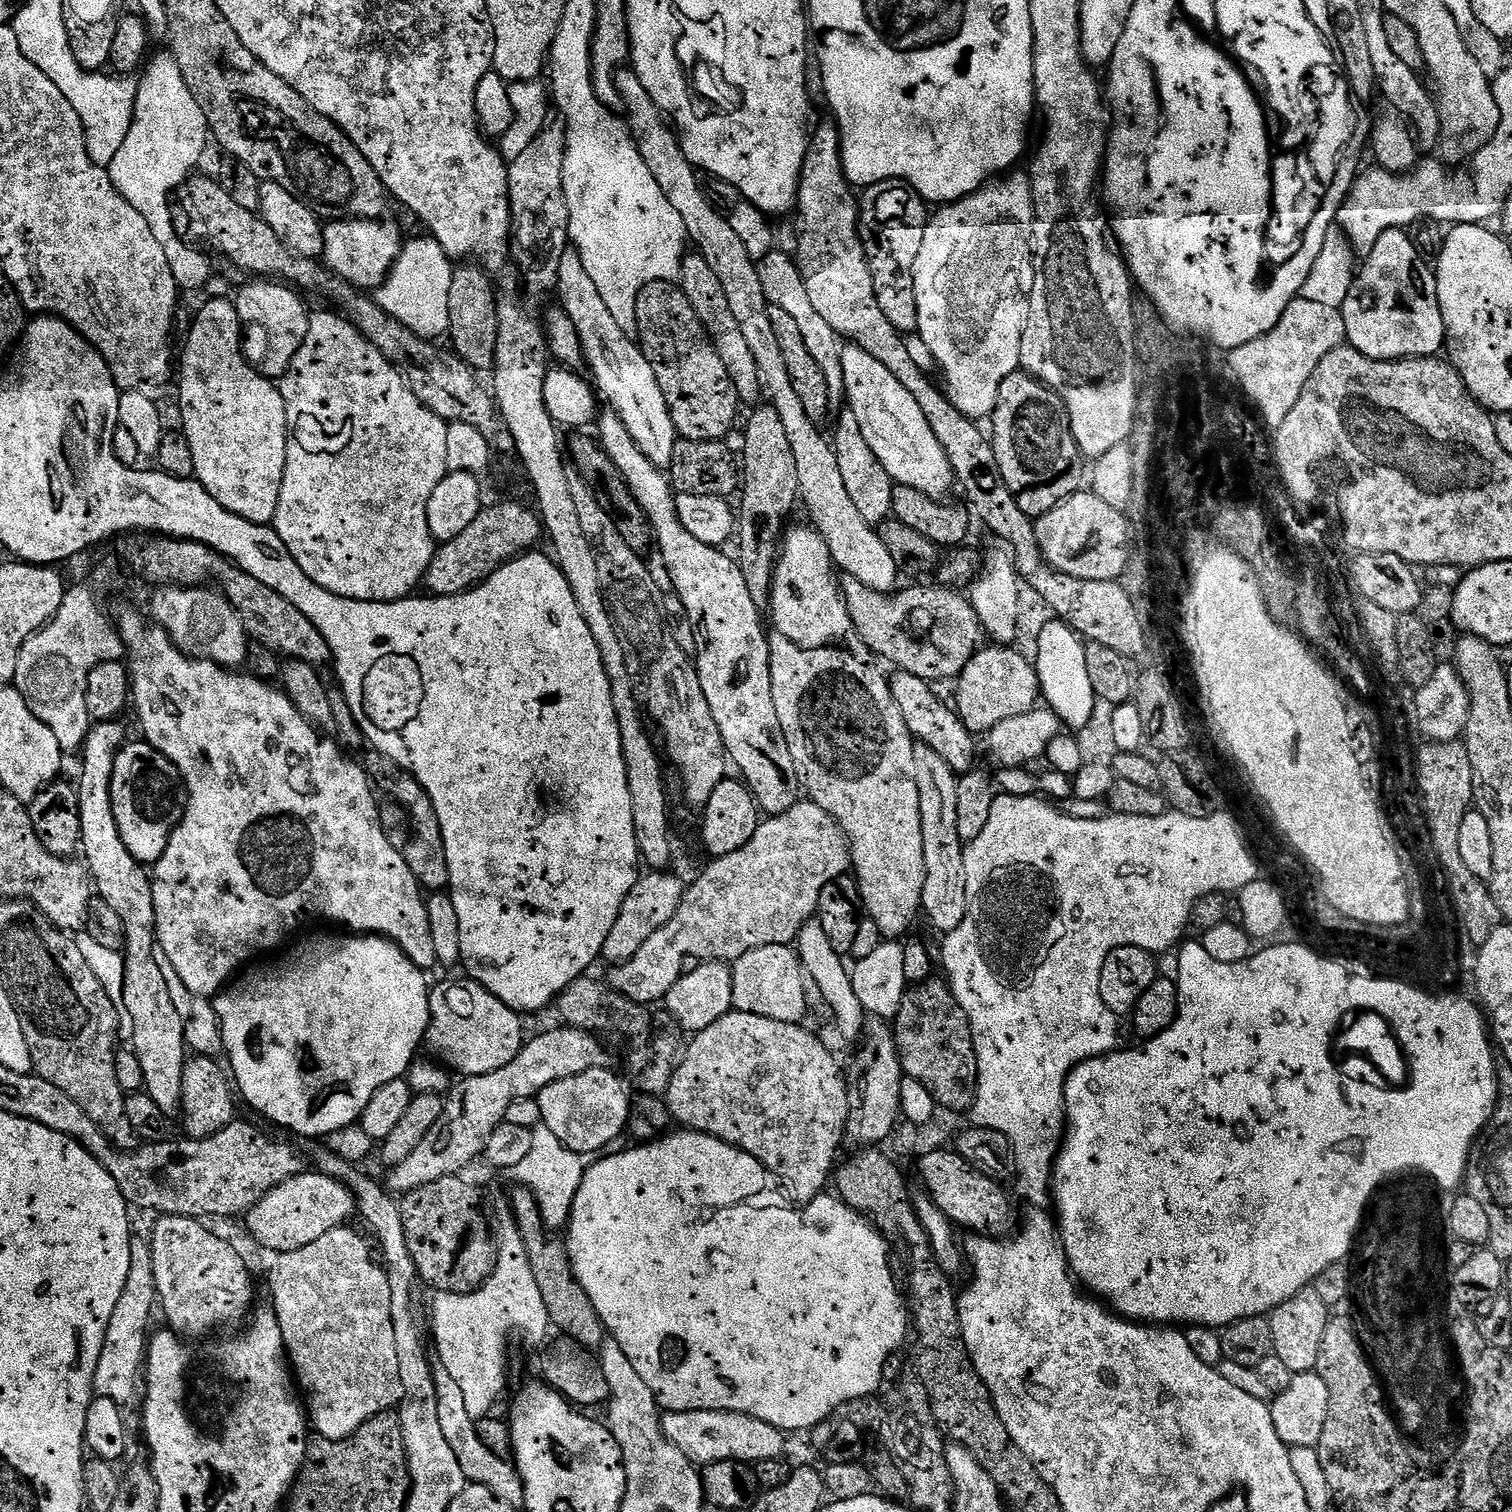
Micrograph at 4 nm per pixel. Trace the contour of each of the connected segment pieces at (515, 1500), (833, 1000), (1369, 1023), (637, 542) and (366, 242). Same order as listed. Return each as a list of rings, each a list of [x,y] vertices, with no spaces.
[[[439,1360],[433,1361],[432,1373],[434,1374],[438,1422],[441,1423],[441,1431],[445,1435],[446,1442],[457,1455],[462,1474],[466,1476],[469,1483],[486,1486],[499,1501],[506,1502],[507,1505],[512,1505],[517,1510],[523,1509],[525,1488],[522,1486],[520,1473],[509,1461],[495,1457],[482,1444],[481,1438],[478,1437],[476,1421],[467,1413],[466,1402],[463,1401],[463,1391],[458,1382],[450,1377],[450,1372],[446,1370],[444,1364]]]
[[[813,918],[802,926],[800,935],[794,941],[795,951],[800,957],[801,965],[807,979],[816,983],[820,996],[826,1007],[832,1011],[832,1020],[844,1040],[856,1040],[865,1035],[866,1013],[862,1002],[858,1002],[858,994],[854,994],[854,982],[849,965],[830,946],[830,938],[826,938],[826,930],[822,930],[819,919]]]
[[[1366,1006],[1344,1008],[1344,1012],[1336,1020],[1336,1028],[1330,1028],[1328,1031],[1326,1051],[1332,1052],[1332,1056],[1328,1056],[1328,1060],[1332,1060],[1332,1064],[1336,1064],[1336,1068],[1340,1066],[1342,1060],[1346,1060],[1346,1054],[1368,1052],[1370,1056],[1376,1058],[1374,1065],[1379,1079],[1382,1082],[1388,1082],[1390,1088],[1394,1090],[1394,1094],[1405,1092],[1407,1086],[1413,1081],[1412,1061],[1406,1056],[1408,1048],[1396,1029],[1392,1029],[1385,1023],[1382,1018],[1382,1010],[1377,1010],[1377,1008],[1367,1008]]]
[[[576,434],[573,435],[576,437],[569,444],[567,441],[566,452],[570,457],[571,467],[596,491],[596,497],[602,510],[606,510],[606,514],[610,514],[610,518],[614,518],[614,526],[618,526],[618,534],[622,534],[622,538],[628,543],[630,550],[648,554],[648,551],[653,551],[654,548],[654,537],[652,526],[648,522],[648,515],[642,510],[642,506],[638,506],[626,478],[622,478],[622,470],[618,470],[618,466],[614,466],[614,462],[606,454],[599,439],[592,437],[591,440],[590,437],[584,435],[588,434]]]
[[[333,220],[324,224],[323,263],[333,276],[361,290],[375,290],[388,279],[400,259],[402,239],[392,224],[379,220]]]

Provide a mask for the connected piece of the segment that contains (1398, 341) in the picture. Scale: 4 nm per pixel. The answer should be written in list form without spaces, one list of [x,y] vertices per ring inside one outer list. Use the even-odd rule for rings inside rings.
[[[1403,228],[1386,230],[1374,250],[1363,257],[1350,292],[1342,307],[1346,322],[1346,340],[1353,348],[1375,360],[1407,360],[1417,356],[1436,356],[1445,347],[1444,319],[1438,302],[1435,271],[1420,257],[1414,241]]]

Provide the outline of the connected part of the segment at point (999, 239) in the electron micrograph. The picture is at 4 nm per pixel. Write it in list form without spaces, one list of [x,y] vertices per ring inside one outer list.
[[[1012,170],[1003,178],[993,179],[991,182],[963,196],[960,200],[954,200],[951,204],[937,207],[931,213],[926,230],[922,234],[922,246],[918,249],[918,258],[914,262],[912,277],[914,278],[914,294],[918,302],[918,326],[916,332],[922,339],[928,341],[931,354],[935,360],[935,367],[944,371],[943,391],[948,400],[964,416],[980,422],[991,417],[992,411],[998,402],[998,390],[1002,390],[1002,382],[1010,378],[1020,368],[1020,351],[1022,350],[1022,334],[1026,330],[1026,322],[1030,318],[1030,294],[1034,290],[1034,245],[1032,243],[1032,227],[1036,221],[1034,214],[1034,198],[1032,197],[1032,177],[1027,171]]]

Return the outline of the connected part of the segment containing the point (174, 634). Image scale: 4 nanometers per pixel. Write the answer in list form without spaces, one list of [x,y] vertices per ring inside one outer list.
[[[164,586],[157,592],[160,593],[152,600],[151,619],[168,631],[168,636],[180,651],[198,660],[220,664],[229,670],[247,665],[250,637],[244,628],[245,617],[236,612],[235,606],[226,599],[223,592],[212,586]]]

